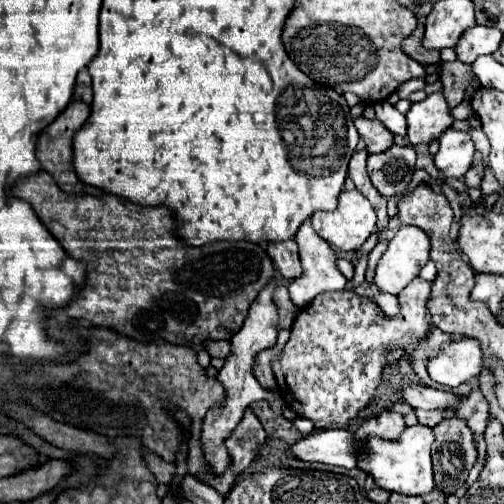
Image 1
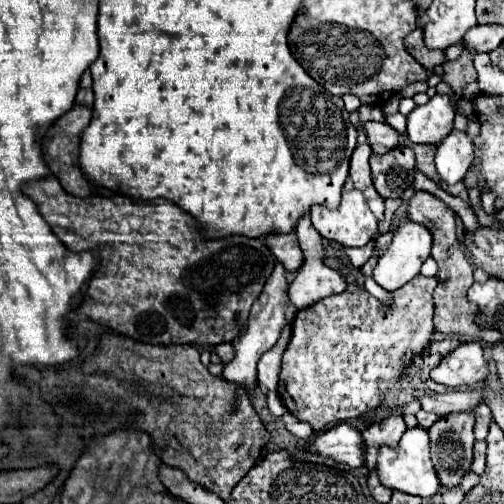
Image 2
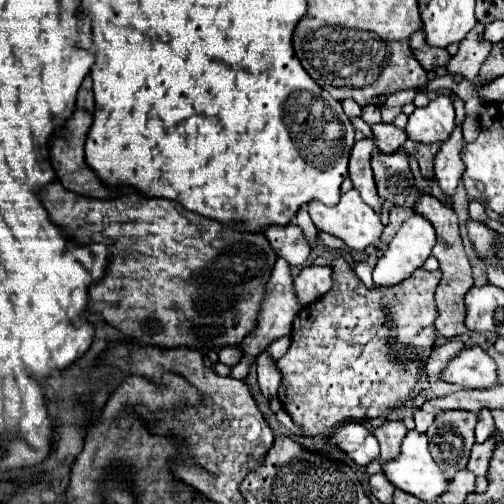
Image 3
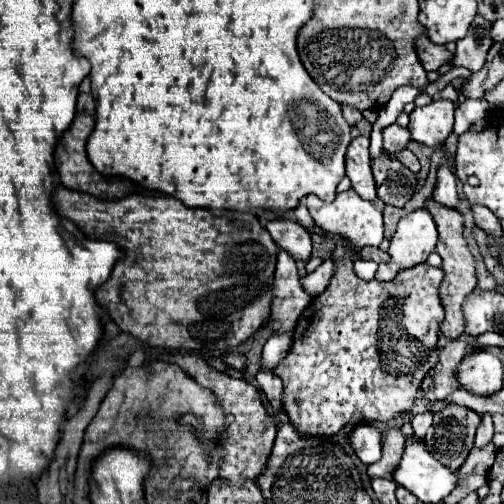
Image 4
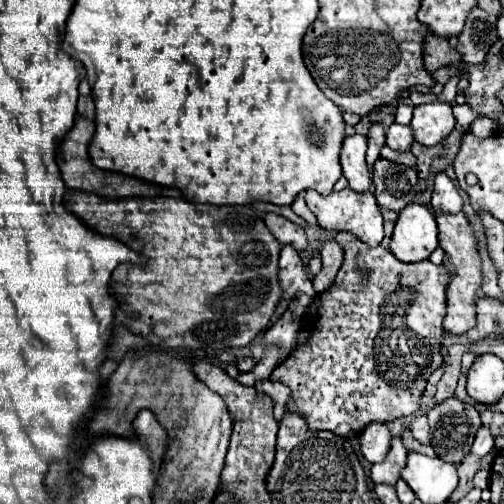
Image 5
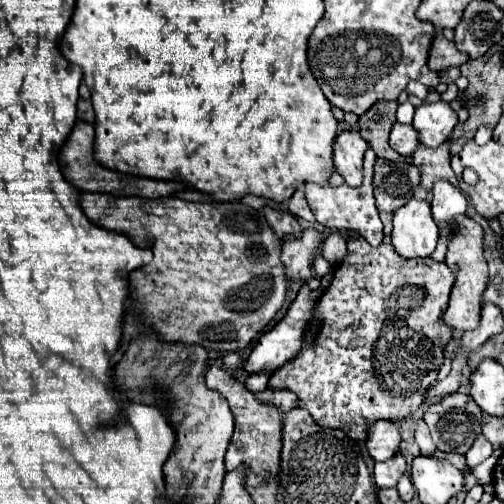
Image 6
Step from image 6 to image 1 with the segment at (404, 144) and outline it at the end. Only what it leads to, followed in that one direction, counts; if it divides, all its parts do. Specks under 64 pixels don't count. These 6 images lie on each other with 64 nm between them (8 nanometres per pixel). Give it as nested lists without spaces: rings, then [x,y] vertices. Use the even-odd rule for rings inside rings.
[[[356,118],[354,126],[360,134],[360,138],[366,142],[366,150],[370,154],[378,154],[384,152],[392,146],[394,142],[394,134],[388,132],[378,120],[368,120],[368,118]]]

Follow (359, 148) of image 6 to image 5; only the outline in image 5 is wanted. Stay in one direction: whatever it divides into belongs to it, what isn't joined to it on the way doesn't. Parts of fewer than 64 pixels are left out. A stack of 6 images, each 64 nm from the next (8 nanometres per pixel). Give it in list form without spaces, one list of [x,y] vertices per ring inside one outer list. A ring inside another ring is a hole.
[[[360,134],[348,136],[348,140],[344,140],[342,144],[342,154],[340,154],[342,172],[348,178],[350,188],[354,192],[370,192],[372,188],[372,174],[366,164],[366,144],[368,138]]]

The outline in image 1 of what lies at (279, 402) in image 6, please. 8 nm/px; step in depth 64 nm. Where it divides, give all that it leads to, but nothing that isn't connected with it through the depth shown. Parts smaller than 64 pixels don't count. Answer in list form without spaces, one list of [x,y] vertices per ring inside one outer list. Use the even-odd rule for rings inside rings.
[[[280,330],[276,346],[274,346],[274,348],[268,348],[268,350],[262,350],[262,352],[256,354],[254,376],[256,376],[256,380],[258,380],[266,390],[276,388],[276,380],[274,380],[274,372],[272,372],[270,362],[272,362],[272,358],[280,356],[280,350],[284,348],[284,344],[286,344],[286,340],[288,340],[288,334],[290,334],[290,330]]]

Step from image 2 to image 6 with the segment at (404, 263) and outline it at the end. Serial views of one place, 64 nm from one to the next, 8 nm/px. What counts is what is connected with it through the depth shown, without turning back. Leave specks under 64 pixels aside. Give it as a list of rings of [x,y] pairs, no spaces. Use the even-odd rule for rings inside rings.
[[[410,200],[394,212],[392,246],[404,258],[426,258],[438,244],[438,228],[426,200]]]

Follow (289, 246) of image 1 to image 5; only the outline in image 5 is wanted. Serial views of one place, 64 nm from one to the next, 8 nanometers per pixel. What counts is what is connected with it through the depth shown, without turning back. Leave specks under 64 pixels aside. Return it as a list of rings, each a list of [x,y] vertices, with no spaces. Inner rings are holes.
[[[268,214],[266,224],[268,224],[268,230],[276,236],[276,240],[280,240],[280,244],[288,244],[288,246],[296,248],[298,252],[306,252],[308,236],[302,226],[296,226],[294,222],[290,222],[282,216],[276,216],[276,214]]]

